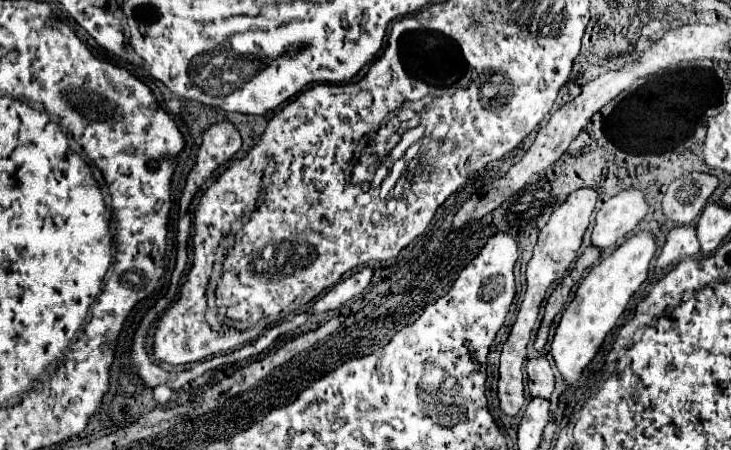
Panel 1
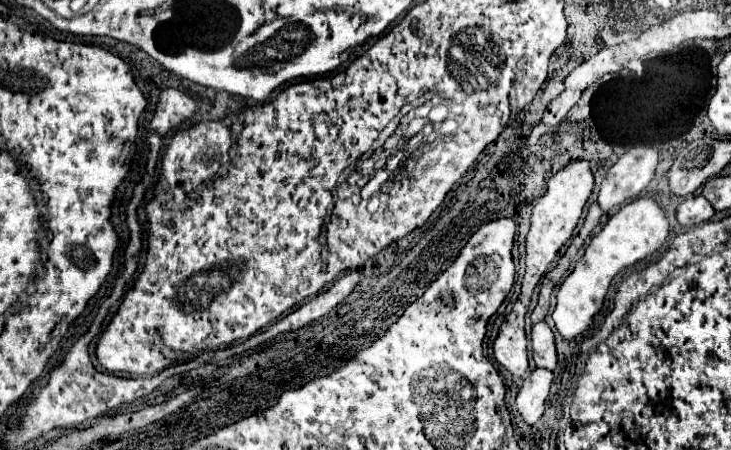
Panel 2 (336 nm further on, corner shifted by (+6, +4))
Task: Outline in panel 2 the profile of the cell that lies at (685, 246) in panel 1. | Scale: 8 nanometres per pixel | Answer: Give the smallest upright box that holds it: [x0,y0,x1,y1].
[677,195,713,227]

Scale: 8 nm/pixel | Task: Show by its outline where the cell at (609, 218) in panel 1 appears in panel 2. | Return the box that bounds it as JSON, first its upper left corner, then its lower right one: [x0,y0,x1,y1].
[599,147,657,213]

